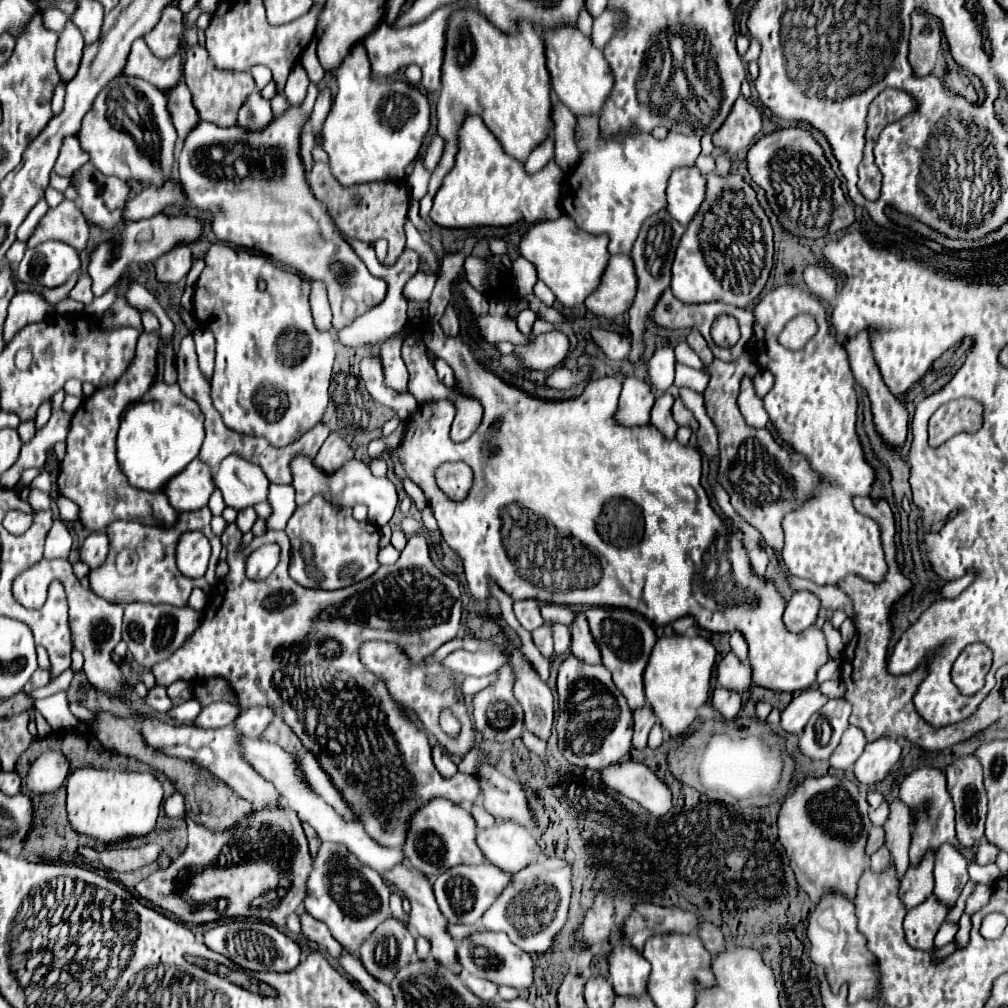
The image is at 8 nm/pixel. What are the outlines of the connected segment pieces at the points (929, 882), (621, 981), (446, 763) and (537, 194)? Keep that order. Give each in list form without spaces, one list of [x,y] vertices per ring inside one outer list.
[[[933,851],[917,865],[909,865],[901,879],[901,899],[907,909],[923,903],[933,893]]]
[[[619,945],[609,955],[609,977],[617,995],[641,997],[647,993],[649,963],[629,945]]]
[[[433,747],[433,761],[435,761],[435,767],[437,771],[443,775],[443,777],[453,777],[457,773],[457,765],[443,753],[441,747]]]
[[[465,115],[457,147],[459,153],[455,155],[455,165],[445,175],[443,185],[433,199],[431,221],[435,225],[445,229],[511,227],[521,221],[533,225],[563,215],[559,199],[565,173],[557,163],[549,161],[539,173],[525,175],[523,163],[501,149],[501,143],[477,115]]]

